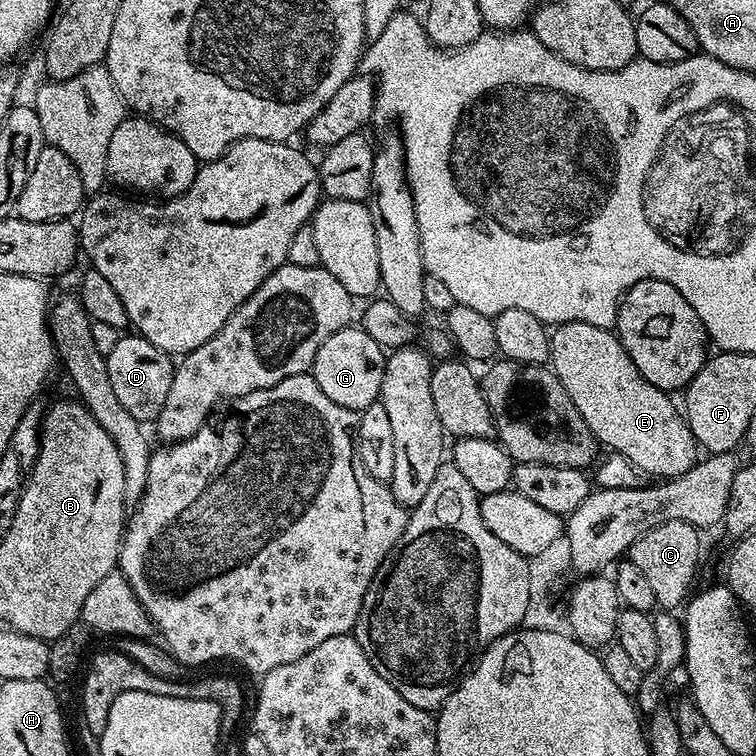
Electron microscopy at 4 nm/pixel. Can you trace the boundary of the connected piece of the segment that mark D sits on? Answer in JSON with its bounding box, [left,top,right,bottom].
[106,335,176,422]

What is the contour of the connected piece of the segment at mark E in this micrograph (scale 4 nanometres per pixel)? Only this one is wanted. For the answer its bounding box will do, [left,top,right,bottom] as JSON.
[550,322,698,478]

